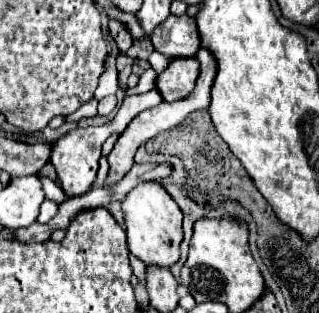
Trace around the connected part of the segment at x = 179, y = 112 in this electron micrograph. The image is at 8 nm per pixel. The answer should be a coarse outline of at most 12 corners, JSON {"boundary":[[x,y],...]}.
{"boundary":[[199,49],[201,75],[189,97],[159,103],[127,125],[107,157],[103,187],[129,173],[139,145],[209,107],[217,65]]}

